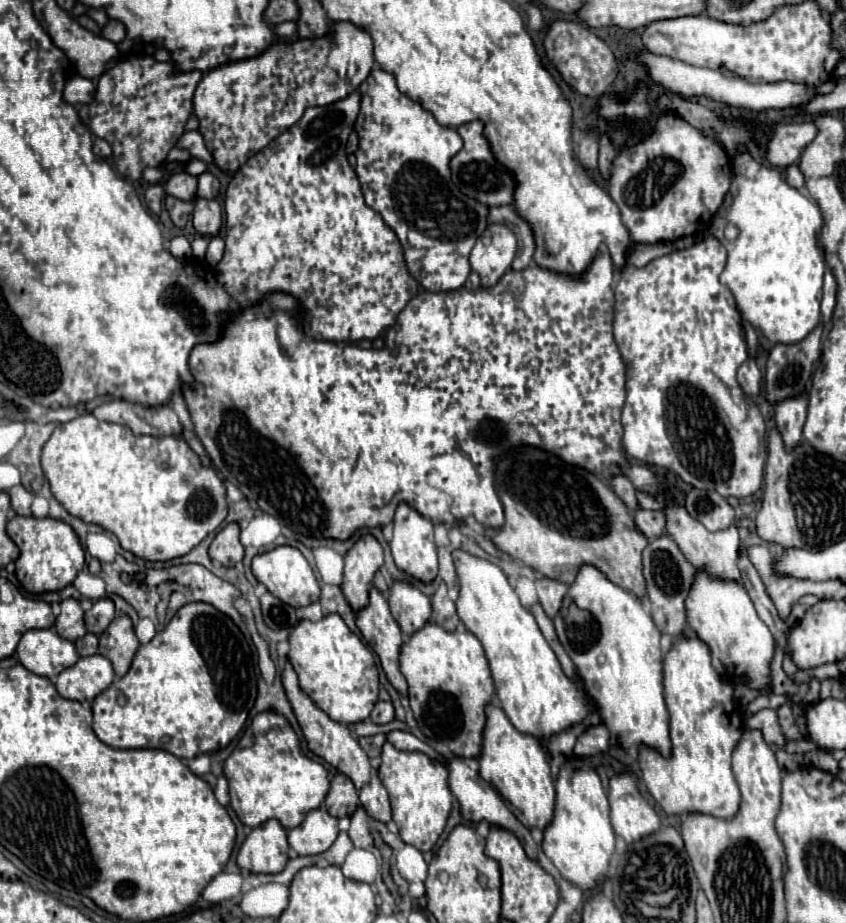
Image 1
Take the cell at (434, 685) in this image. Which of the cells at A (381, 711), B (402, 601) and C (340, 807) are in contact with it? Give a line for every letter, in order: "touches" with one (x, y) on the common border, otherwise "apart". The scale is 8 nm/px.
A: apart
B: touches (417, 629)
C: apart

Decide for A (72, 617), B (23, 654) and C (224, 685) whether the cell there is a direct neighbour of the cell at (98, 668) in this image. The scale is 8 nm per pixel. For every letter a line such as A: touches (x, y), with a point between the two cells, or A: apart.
A: apart
B: touches (66, 668)
C: touches (104, 690)

